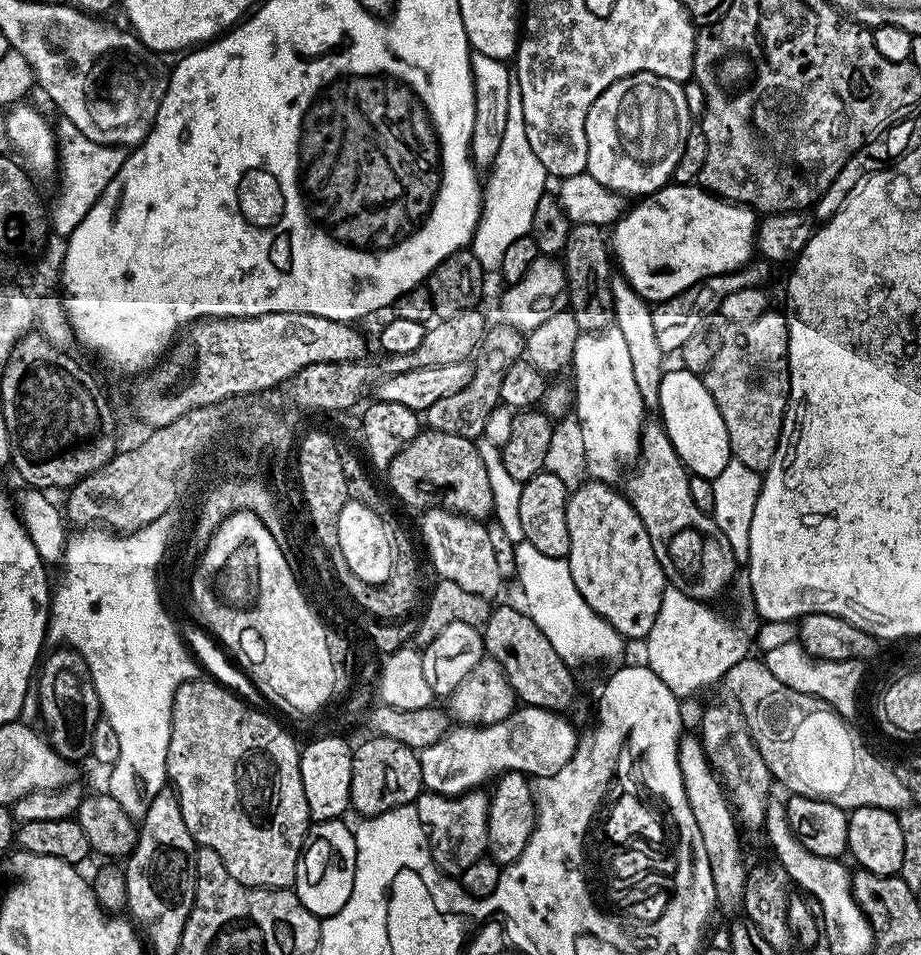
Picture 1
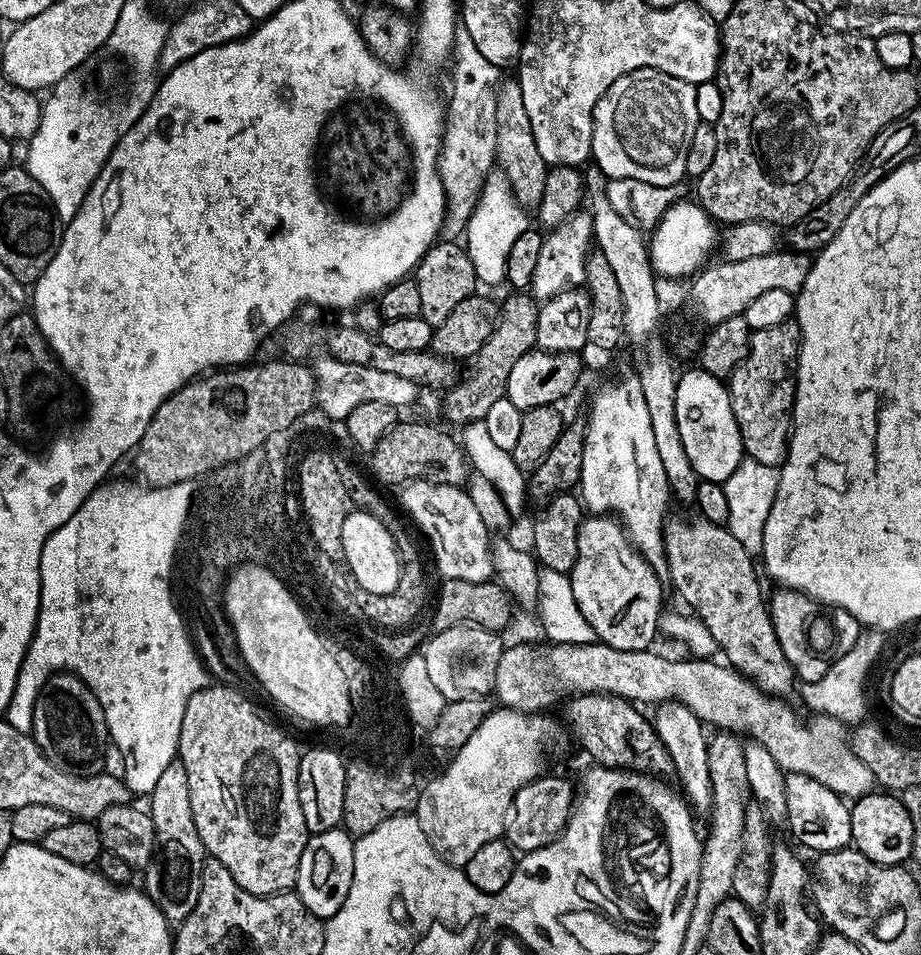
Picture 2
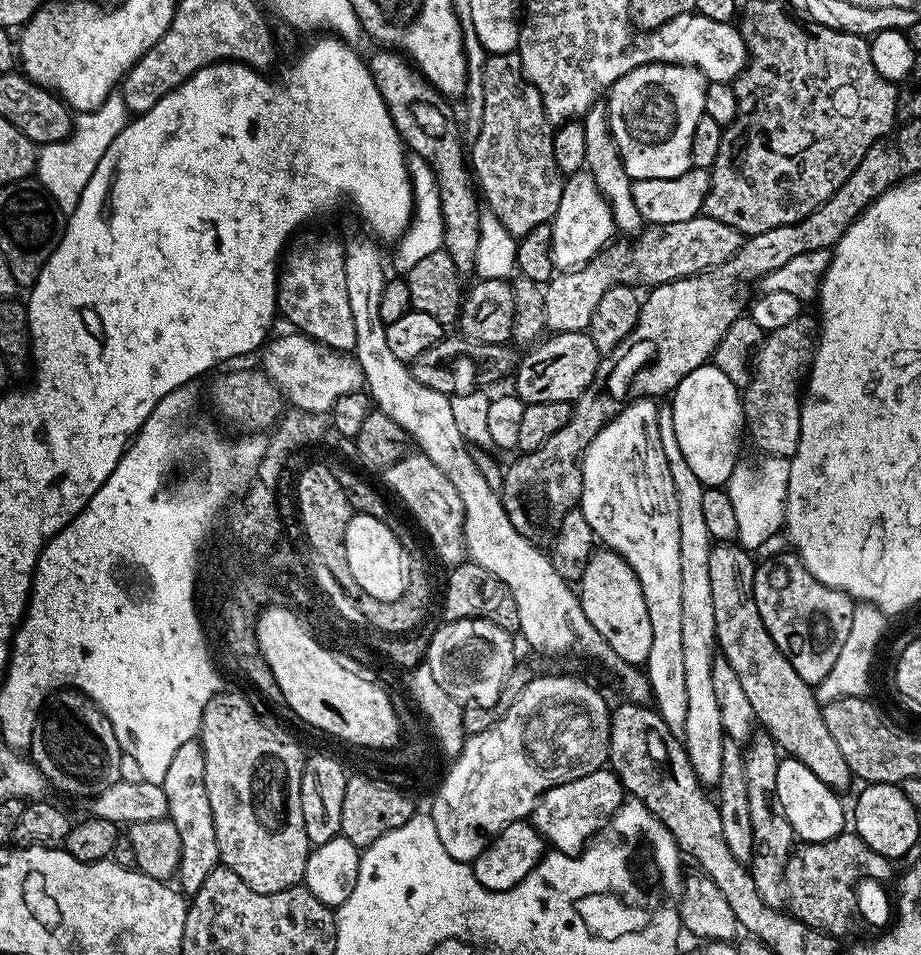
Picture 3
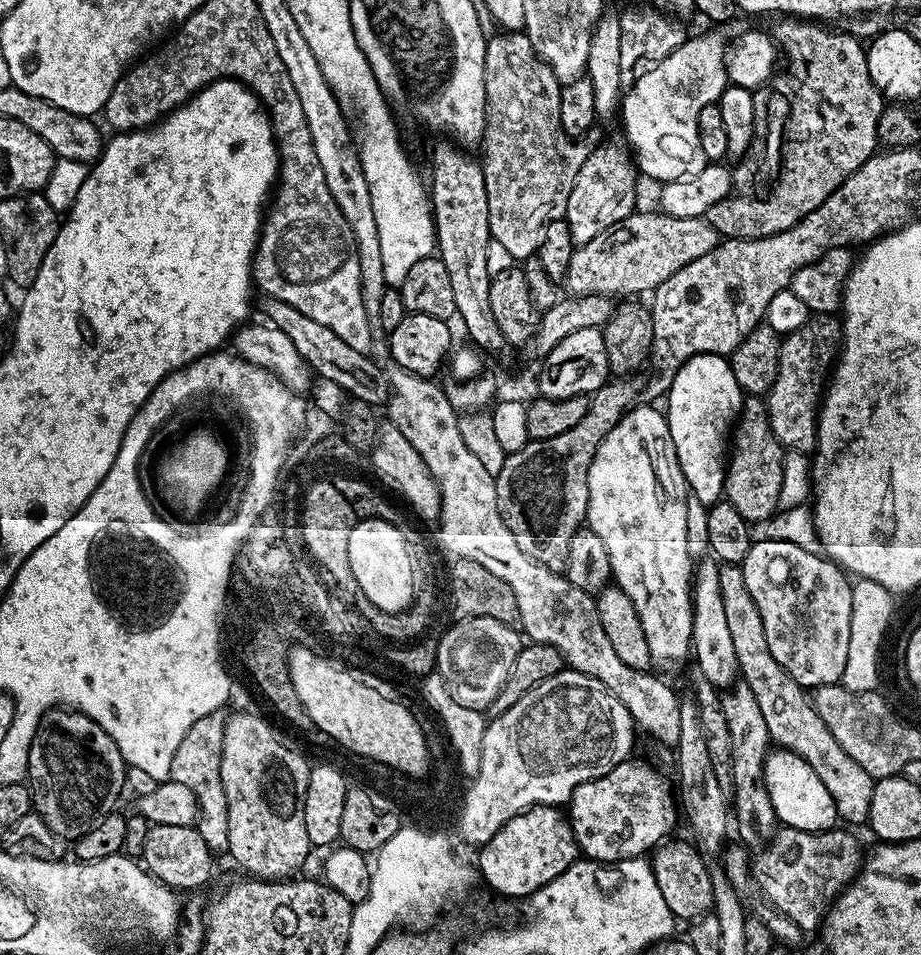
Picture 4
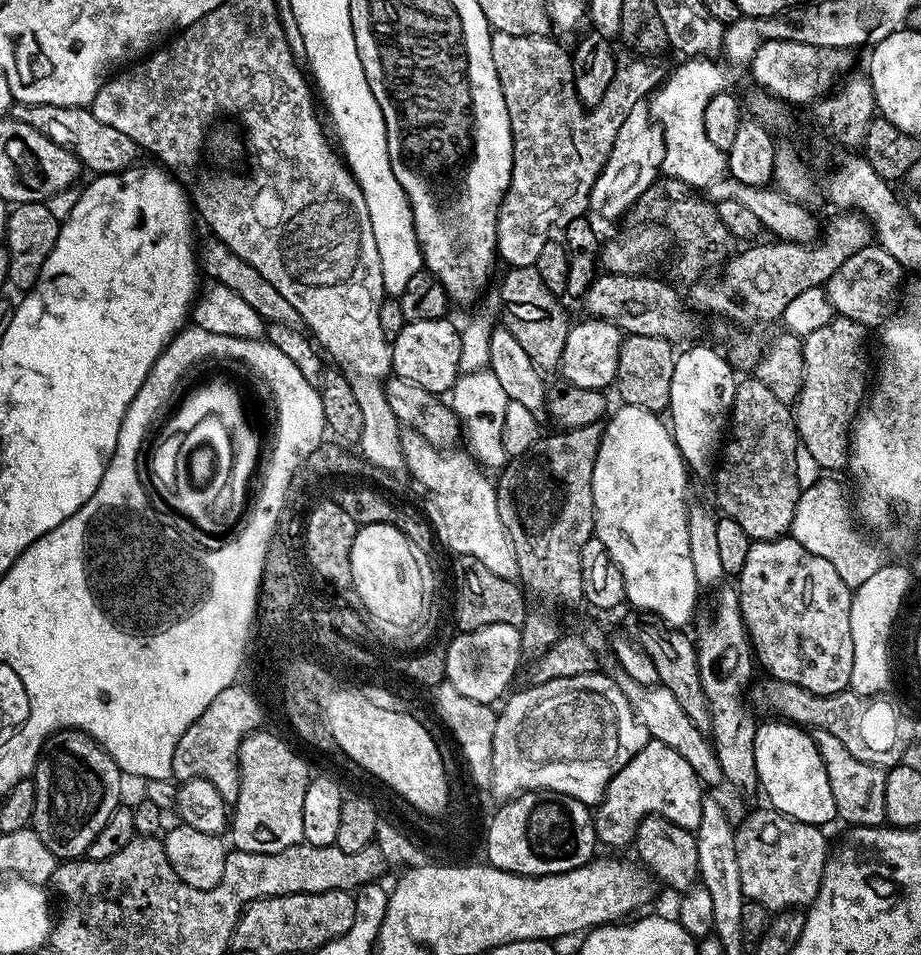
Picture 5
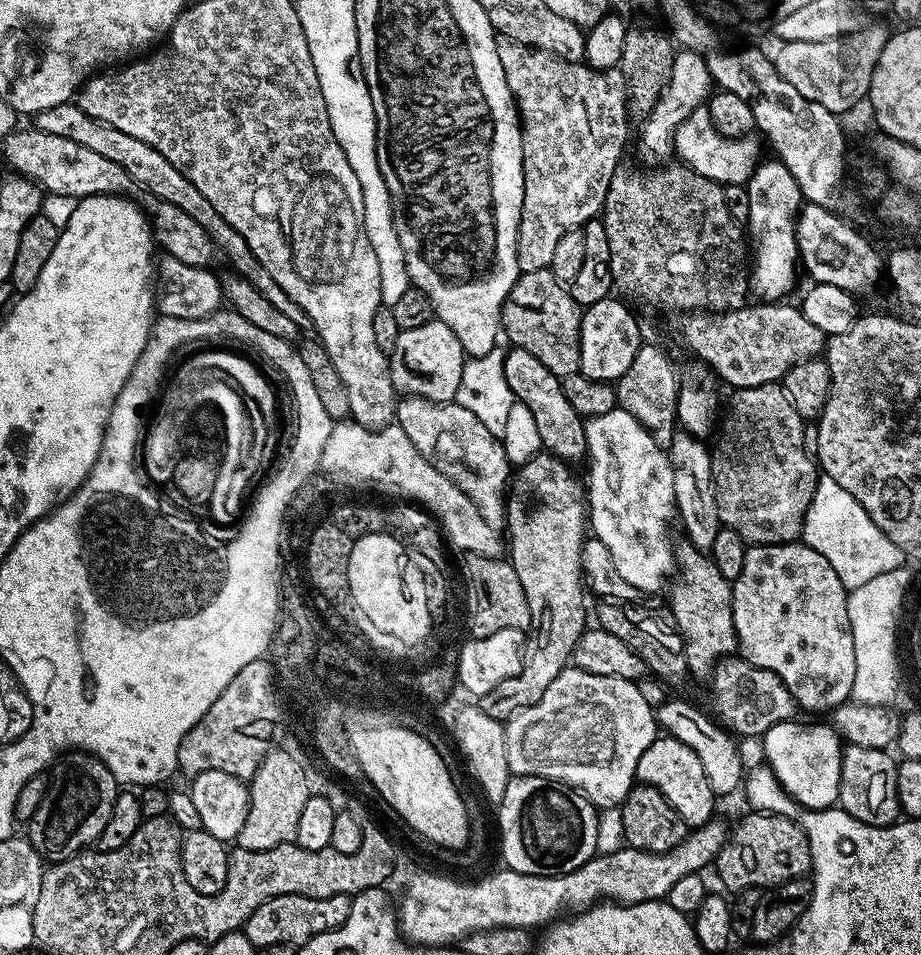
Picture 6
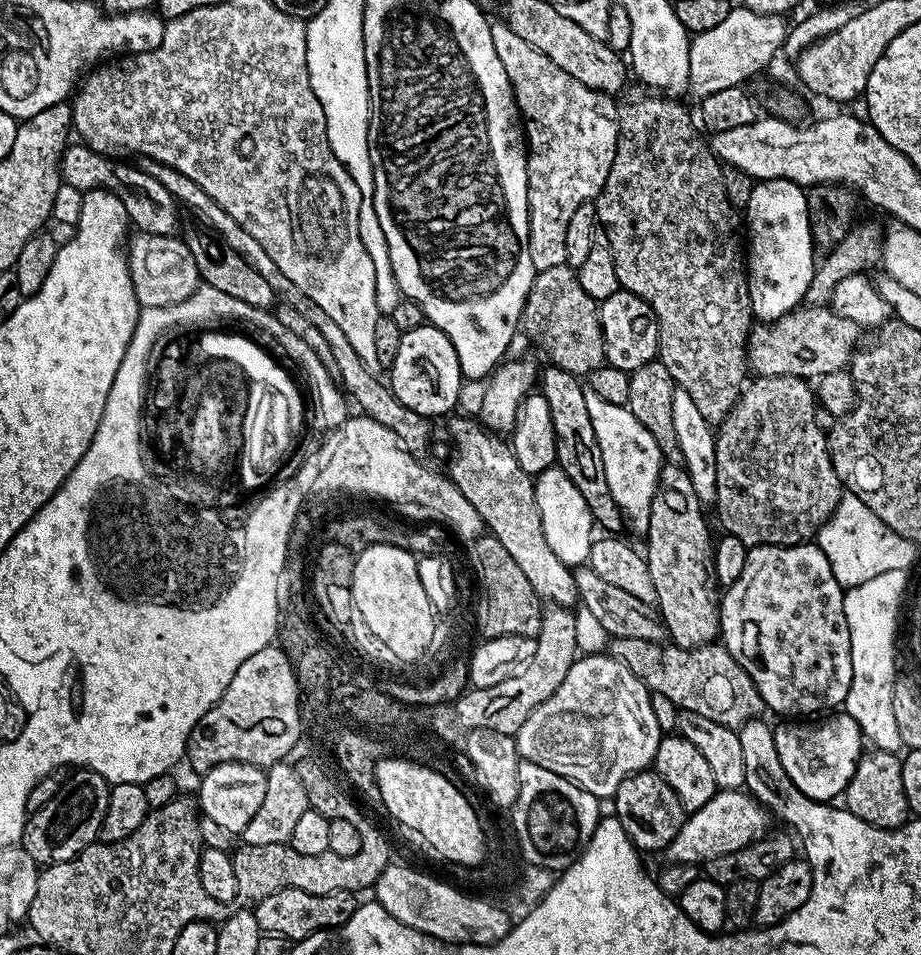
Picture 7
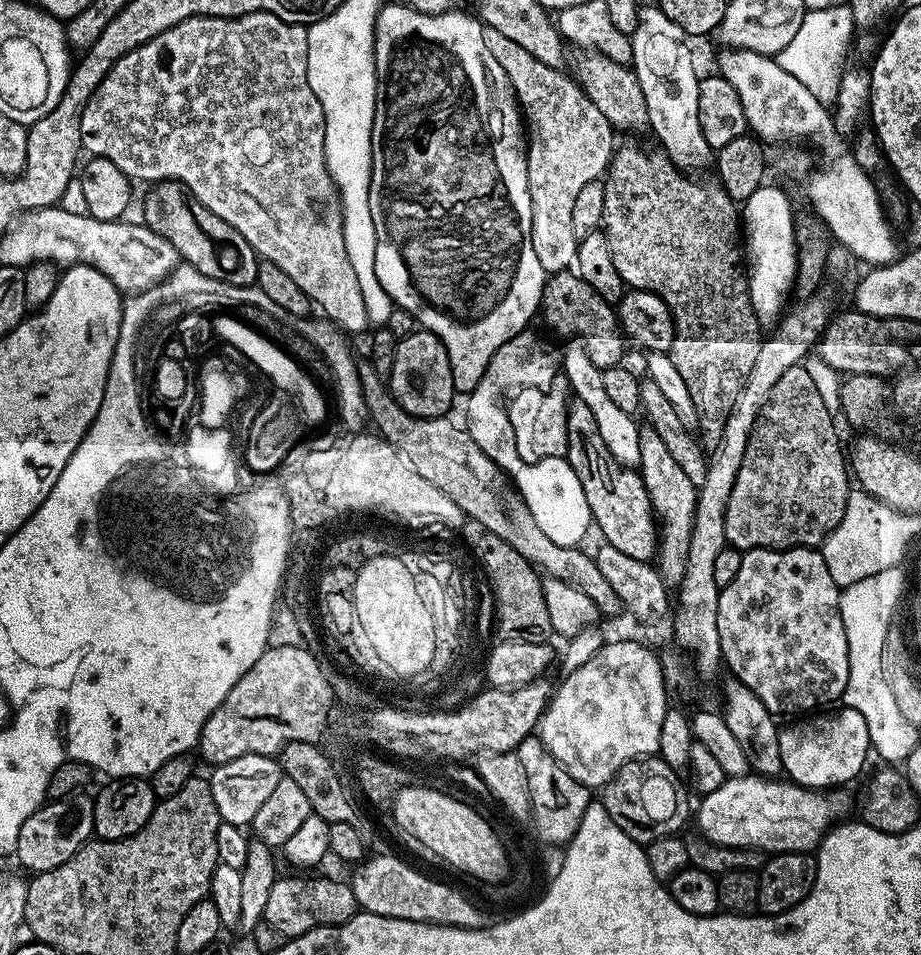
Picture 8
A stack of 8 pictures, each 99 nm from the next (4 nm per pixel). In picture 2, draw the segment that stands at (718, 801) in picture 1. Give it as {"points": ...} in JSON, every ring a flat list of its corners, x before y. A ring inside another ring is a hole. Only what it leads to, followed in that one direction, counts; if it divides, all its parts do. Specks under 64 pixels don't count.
{"points":[[673,698,655,705,654,727,662,746,672,759,672,769,675,776,680,778,679,789,687,800,693,813,711,813,712,810,712,787,710,786,710,758,708,757,709,737,704,736,705,725,679,700]]}

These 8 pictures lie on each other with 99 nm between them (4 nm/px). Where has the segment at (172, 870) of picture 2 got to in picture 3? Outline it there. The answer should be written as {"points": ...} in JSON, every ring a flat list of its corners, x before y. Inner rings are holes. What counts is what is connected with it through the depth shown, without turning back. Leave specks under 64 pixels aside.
{"points":[[199,739,187,740,178,746,174,758,170,758,163,785,168,803,167,819,178,826,178,838,182,838,178,888,185,897,191,898,200,889,202,882,206,882,206,874,210,874,220,864,214,814,210,810,210,798,206,796,206,758]]}

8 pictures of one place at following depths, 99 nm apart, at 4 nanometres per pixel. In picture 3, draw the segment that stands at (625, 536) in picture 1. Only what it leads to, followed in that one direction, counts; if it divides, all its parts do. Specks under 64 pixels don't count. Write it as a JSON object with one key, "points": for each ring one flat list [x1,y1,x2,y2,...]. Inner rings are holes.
{"points":[[605,547,593,552,586,564,586,574,582,574,578,582,578,595,586,618,590,618,590,626,606,638,610,650,614,650,622,662,647,665,654,633,650,631,650,614,646,611,646,598,642,598,642,586,627,562]]}

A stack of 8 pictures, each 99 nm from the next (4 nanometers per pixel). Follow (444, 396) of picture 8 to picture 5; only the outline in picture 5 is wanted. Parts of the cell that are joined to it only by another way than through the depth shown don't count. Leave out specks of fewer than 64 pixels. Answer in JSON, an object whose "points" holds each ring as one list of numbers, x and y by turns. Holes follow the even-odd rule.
{"points":[[451,319,431,320,430,322,407,322,396,340,391,341,392,372,414,386,435,394,447,393,460,376,459,348,461,329,451,324]]}

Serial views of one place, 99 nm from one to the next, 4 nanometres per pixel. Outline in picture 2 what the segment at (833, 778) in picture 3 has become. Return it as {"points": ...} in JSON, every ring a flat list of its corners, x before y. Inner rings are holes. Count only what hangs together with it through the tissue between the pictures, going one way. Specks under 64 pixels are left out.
{"points":[[695,518,696,520,669,519,664,526,664,556,668,559,667,579,672,580,676,592,689,604,694,616,705,624,713,635,717,649,736,671,745,678,753,681,763,691,771,696,781,698,791,697,797,687,798,681,790,662,786,662,786,654,782,654,782,646,776,637,772,625,772,616,768,612,766,592,760,589,760,580,756,577,754,557,746,552,745,547,734,538,722,524,711,524,709,520]]}

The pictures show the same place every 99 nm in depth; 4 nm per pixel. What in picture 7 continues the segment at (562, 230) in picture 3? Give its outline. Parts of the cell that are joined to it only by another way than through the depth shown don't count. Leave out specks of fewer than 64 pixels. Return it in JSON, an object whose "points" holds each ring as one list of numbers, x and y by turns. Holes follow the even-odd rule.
{"points":[[740,5,734,6,726,16,725,21,714,26,713,30,706,30,691,37,690,48,690,84,689,95,701,100,714,94,715,91,741,87,744,81,756,75,760,68,768,65,776,52,787,43,788,22,779,13,759,13]]}

